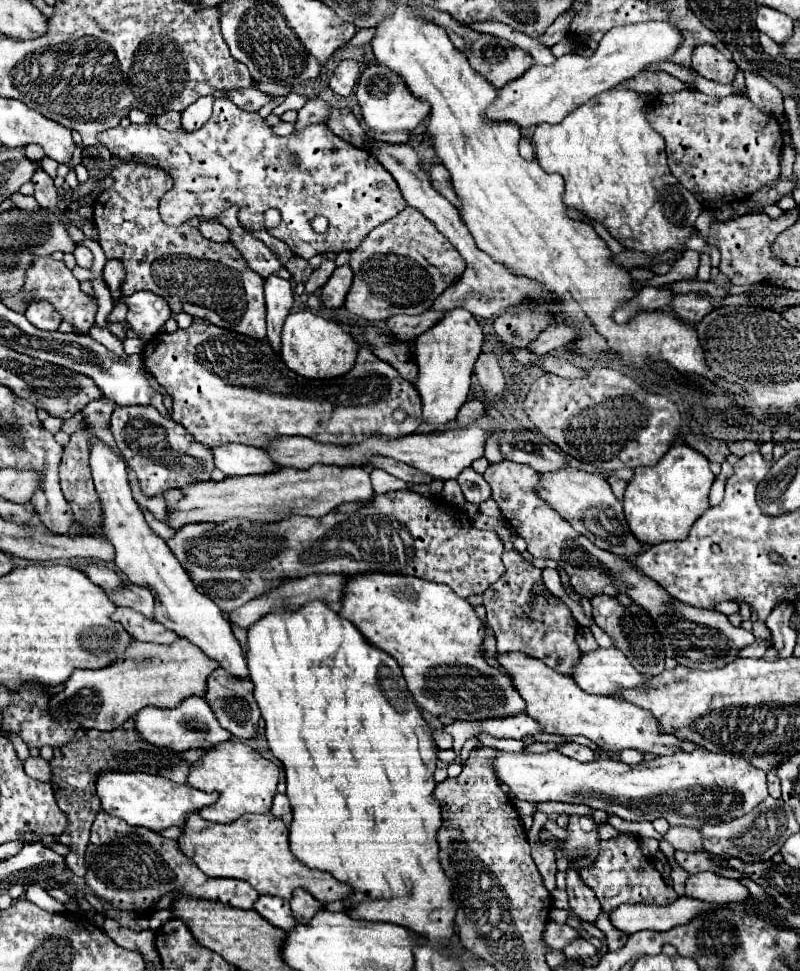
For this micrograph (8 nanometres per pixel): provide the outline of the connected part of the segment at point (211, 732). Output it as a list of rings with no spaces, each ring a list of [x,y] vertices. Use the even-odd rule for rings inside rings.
[[[190,696],[182,700],[182,704],[176,708],[148,706],[140,710],[138,716],[134,716],[134,722],[136,722],[136,730],[144,734],[146,742],[152,742],[154,746],[172,746],[172,750],[180,750],[180,752],[186,752],[190,748],[218,746],[232,738],[232,734],[218,724],[212,708],[204,702],[204,698],[198,696]]]

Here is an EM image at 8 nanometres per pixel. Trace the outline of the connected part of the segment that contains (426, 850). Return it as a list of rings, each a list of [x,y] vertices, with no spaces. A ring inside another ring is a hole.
[[[310,600],[310,602],[306,602],[304,606],[300,606],[298,610],[276,608],[274,612],[268,612],[268,614],[262,616],[258,622],[254,622],[252,626],[248,626],[246,664],[248,664],[248,668],[250,668],[250,680],[252,680],[252,684],[254,684],[254,698],[256,698],[258,706],[260,706],[262,718],[266,720],[266,740],[268,740],[268,746],[270,746],[270,750],[274,752],[274,756],[284,764],[284,772],[286,772],[286,794],[288,794],[288,798],[290,798],[290,802],[292,802],[292,816],[294,816],[294,820],[292,820],[292,824],[290,824],[290,848],[292,848],[292,854],[294,854],[300,862],[304,862],[306,866],[312,866],[312,868],[330,872],[330,874],[334,874],[336,880],[348,882],[348,884],[354,888],[352,898],[350,898],[350,900],[344,900],[346,906],[352,908],[352,910],[350,910],[352,918],[380,920],[380,922],[396,922],[396,924],[400,924],[400,926],[408,926],[408,928],[416,930],[416,934],[428,934],[428,938],[444,938],[444,942],[452,942],[452,926],[454,926],[456,904],[452,904],[452,888],[448,886],[448,878],[446,878],[446,874],[440,870],[440,862],[438,862],[438,858],[436,858],[436,830],[440,828],[442,818],[440,818],[440,804],[436,802],[436,798],[434,798],[434,794],[432,794],[432,792],[434,792],[434,786],[436,786],[432,774],[434,774],[434,770],[436,770],[436,752],[438,752],[438,746],[434,744],[434,738],[432,738],[432,734],[430,734],[430,728],[428,728],[426,720],[422,718],[420,710],[416,708],[416,702],[414,702],[412,694],[410,694],[408,688],[406,688],[406,682],[404,682],[404,676],[402,676],[402,670],[400,670],[398,662],[396,662],[388,652],[384,652],[384,650],[376,648],[374,644],[370,644],[370,642],[362,636],[362,632],[360,632],[350,620],[340,618],[338,612],[330,610],[328,604],[326,604],[324,600]]]

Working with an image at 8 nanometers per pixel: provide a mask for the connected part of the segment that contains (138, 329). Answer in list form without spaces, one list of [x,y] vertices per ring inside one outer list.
[[[148,290],[124,298],[128,306],[128,324],[142,342],[148,342],[172,316],[168,302]]]

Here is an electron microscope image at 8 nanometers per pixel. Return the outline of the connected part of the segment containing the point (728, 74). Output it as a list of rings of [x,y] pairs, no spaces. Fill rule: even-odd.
[[[698,46],[692,54],[692,68],[708,78],[716,80],[720,84],[730,84],[734,80],[734,74],[738,72],[738,66],[732,60],[726,60],[714,46]]]

